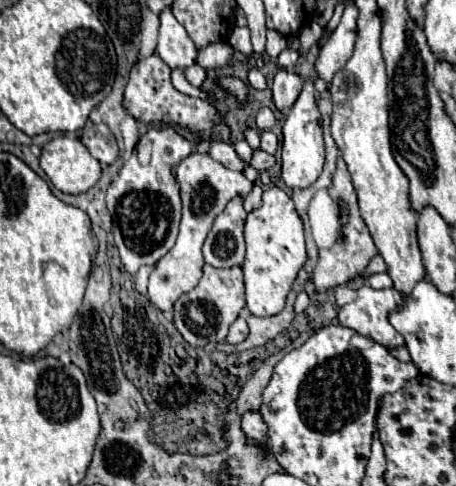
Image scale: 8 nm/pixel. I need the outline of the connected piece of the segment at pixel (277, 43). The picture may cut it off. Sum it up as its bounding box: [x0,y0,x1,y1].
[265,29,287,59]

